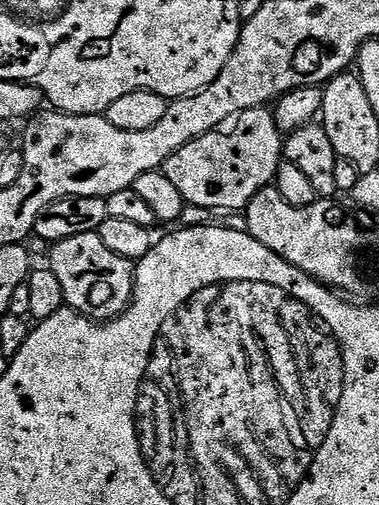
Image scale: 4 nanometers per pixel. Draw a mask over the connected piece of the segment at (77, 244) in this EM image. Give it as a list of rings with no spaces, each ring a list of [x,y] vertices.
[[[99,233],[74,235],[74,239],[62,239],[51,246],[50,267],[62,283],[62,295],[67,308],[75,309],[83,317],[94,321],[111,321],[120,316],[132,301],[136,282],[136,266],[133,262],[114,255],[106,243],[102,243]]]

